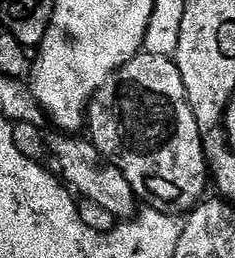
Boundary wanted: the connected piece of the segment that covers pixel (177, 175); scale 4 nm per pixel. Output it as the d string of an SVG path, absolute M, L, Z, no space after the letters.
M142 51L119 72L111 75L89 104L87 133L95 148L111 164L119 167L119 171L123 171L127 183L131 183L133 194L146 206L160 209L162 213L185 215L206 196L205 181L207 185L211 174L205 160L205 142L183 87L183 75L179 75L174 58Z

